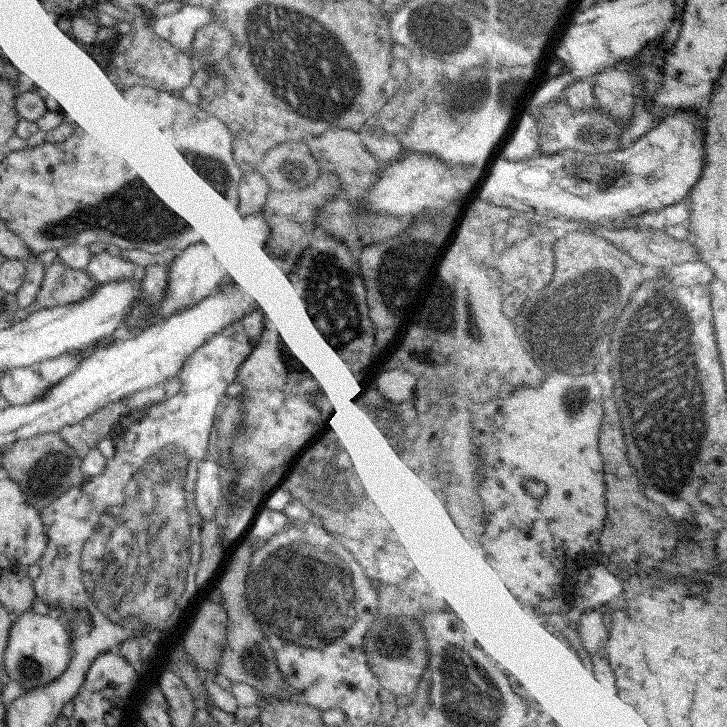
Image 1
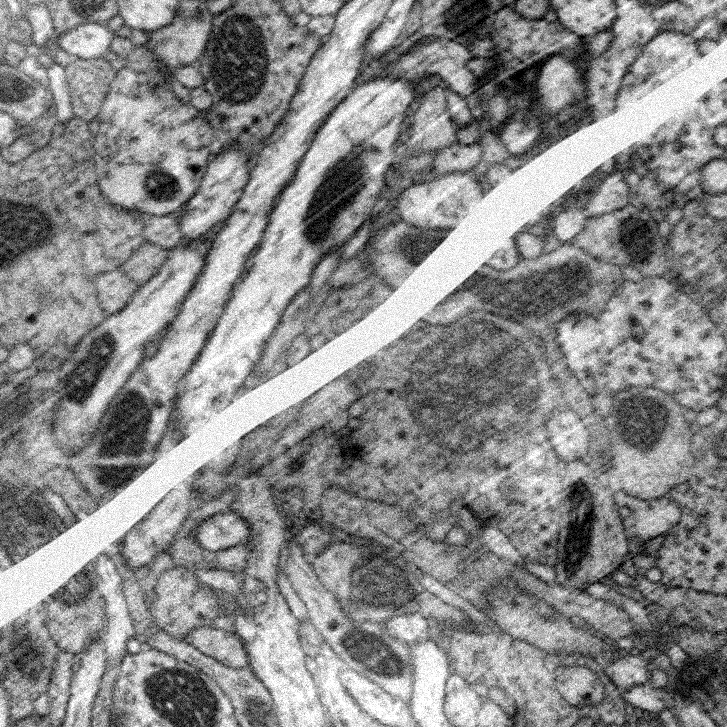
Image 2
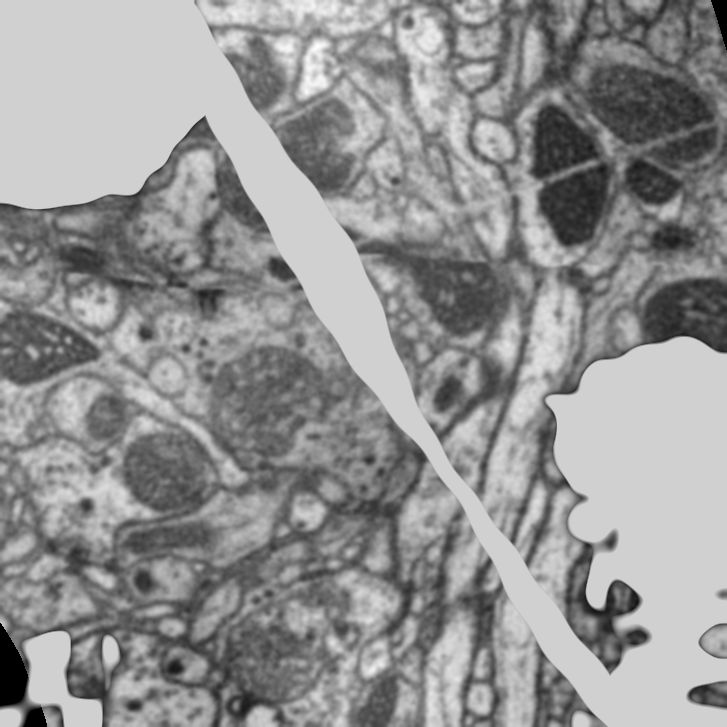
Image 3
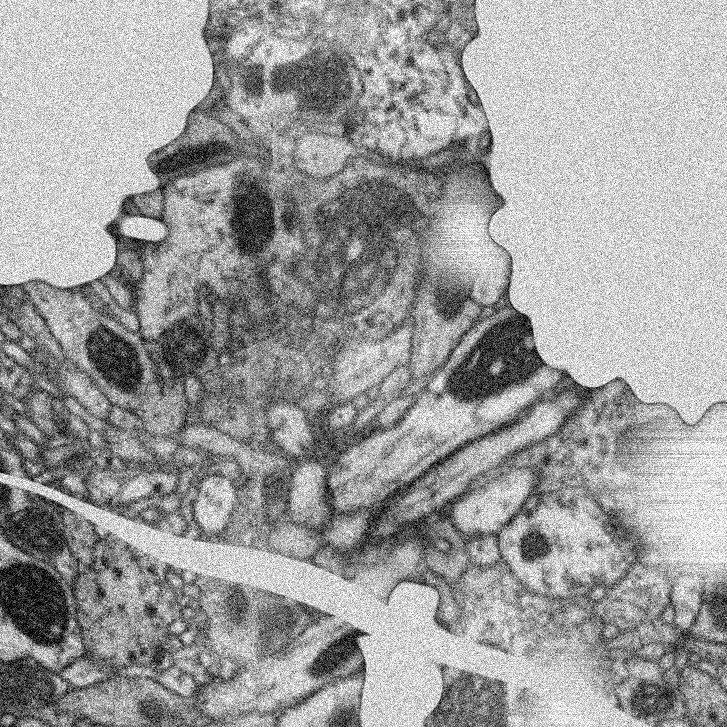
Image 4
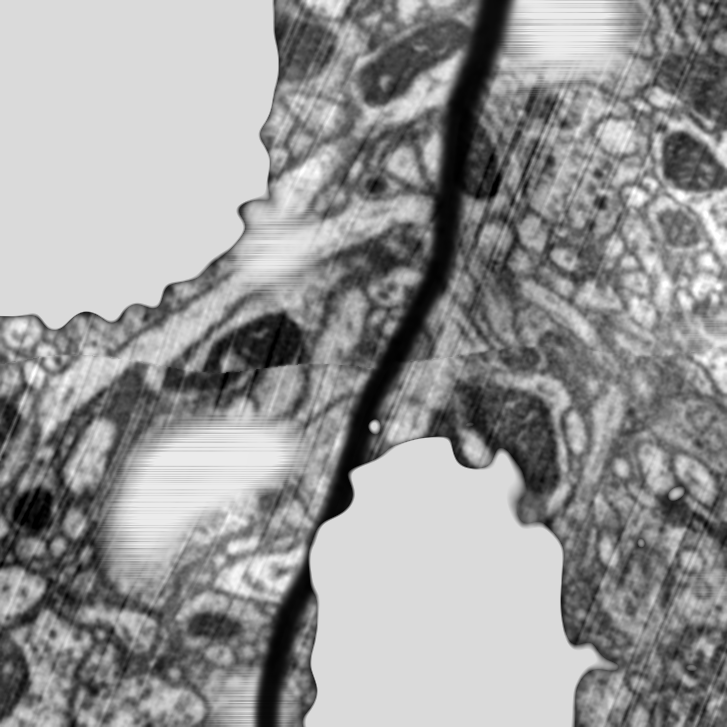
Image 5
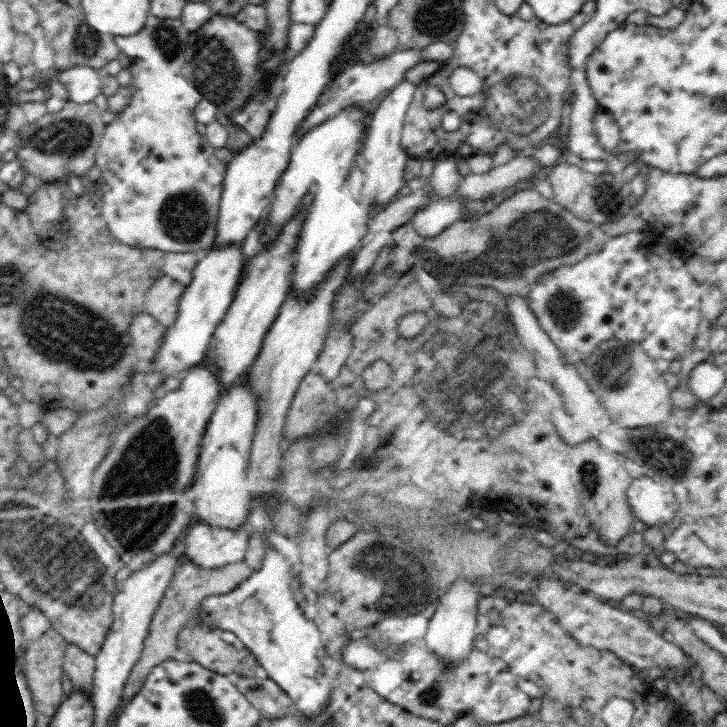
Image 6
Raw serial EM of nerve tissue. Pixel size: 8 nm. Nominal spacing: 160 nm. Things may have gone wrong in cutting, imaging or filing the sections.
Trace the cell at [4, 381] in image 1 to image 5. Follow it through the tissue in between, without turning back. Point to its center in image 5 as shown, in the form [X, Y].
[20, 330]

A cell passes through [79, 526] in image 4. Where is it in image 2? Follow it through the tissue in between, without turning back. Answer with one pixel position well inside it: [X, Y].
[226, 648]

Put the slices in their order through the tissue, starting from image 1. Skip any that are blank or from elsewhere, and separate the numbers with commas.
1, 3, 6, 2, 4, 5

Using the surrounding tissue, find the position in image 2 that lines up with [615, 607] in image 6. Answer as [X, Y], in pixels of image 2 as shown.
[589, 622]

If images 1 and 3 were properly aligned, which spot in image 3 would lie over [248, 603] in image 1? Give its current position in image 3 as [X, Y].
[172, 529]

